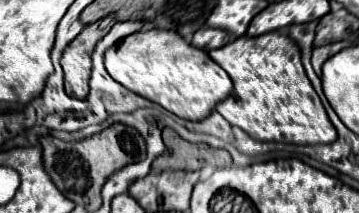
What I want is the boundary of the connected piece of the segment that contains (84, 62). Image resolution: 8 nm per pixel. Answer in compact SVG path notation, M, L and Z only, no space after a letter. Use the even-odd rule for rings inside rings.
M103 17L101 21L87 25L63 51L61 67L65 73L65 91L77 99L85 99L89 93L91 77L91 53L97 41L113 27L115 17Z

